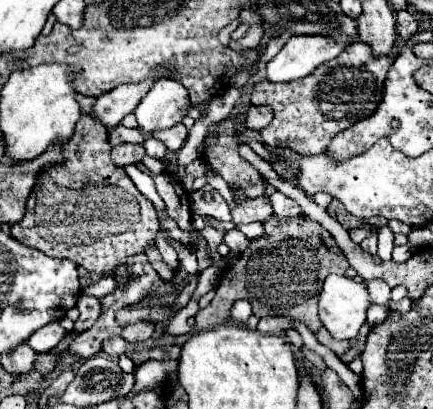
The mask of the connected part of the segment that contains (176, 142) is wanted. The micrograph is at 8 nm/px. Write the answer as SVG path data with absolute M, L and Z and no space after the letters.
M178 123L176 127L172 127L172 129L164 129L164 131L156 131L156 133L152 133L156 139L160 139L170 151L178 151L182 145L184 145L184 141L186 141L186 135L188 135L188 129L182 125L182 123Z

